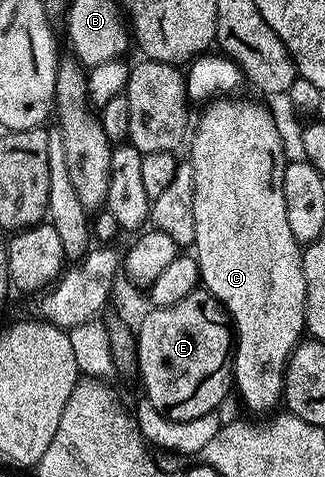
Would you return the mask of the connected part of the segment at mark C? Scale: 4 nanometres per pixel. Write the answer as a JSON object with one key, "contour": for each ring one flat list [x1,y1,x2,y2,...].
{"contour":[[224,95,205,104,203,109,204,114,197,125,195,122,190,137,190,160,194,167,194,256,200,267,200,285,224,306,234,330,230,377,235,392,236,389,240,392,245,407,252,412,249,414,264,415,275,410,276,404,281,404,288,356,306,333,306,275,302,245,290,231,282,191,286,141,280,137,277,118,256,101,243,101,240,95]]}

